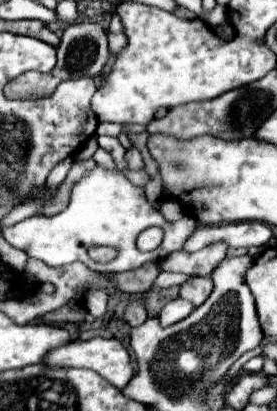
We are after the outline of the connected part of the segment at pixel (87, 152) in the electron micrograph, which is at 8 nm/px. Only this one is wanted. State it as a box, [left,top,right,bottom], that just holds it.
[73,137,99,161]

